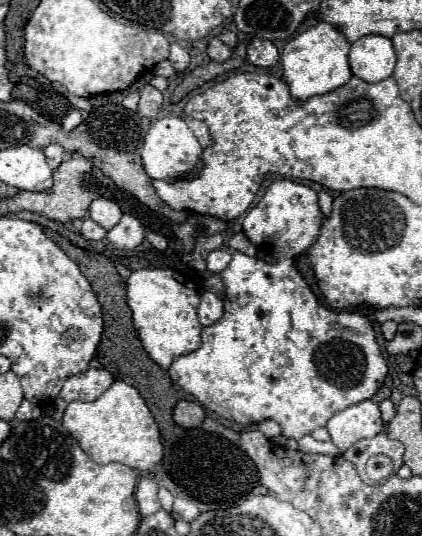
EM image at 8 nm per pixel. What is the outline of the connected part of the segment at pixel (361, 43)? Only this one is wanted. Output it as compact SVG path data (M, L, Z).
M365 35L355 41L349 51L351 73L365 83L377 83L391 77L395 61L391 39L381 35Z

